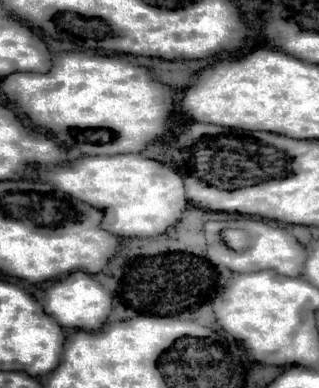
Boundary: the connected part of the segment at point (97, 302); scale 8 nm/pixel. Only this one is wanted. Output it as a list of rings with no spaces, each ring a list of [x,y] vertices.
[[[74,272],[64,280],[56,280],[44,290],[44,312],[62,328],[76,328],[76,330],[98,330],[112,310],[110,294],[86,272]]]

